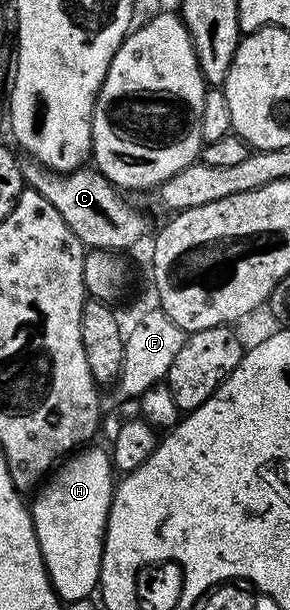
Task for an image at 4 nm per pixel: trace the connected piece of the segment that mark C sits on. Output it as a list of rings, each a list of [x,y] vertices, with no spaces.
[[[28,162],[23,165],[22,171],[25,185],[42,194],[42,198],[46,198],[46,202],[50,202],[50,206],[62,214],[62,222],[74,230],[85,249],[125,250],[134,247],[148,232],[147,218],[138,209],[120,200],[116,185],[95,167],[85,166],[77,168],[75,172],[61,174],[41,164]]]

